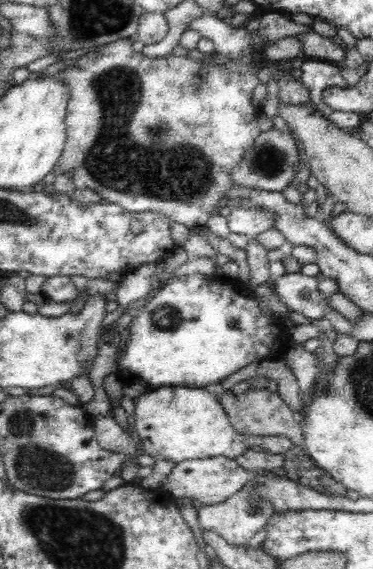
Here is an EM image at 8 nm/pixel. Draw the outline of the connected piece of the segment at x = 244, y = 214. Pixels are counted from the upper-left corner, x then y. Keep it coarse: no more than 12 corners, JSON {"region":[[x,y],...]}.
{"region":[[234,207],[226,218],[231,233],[249,239],[273,229],[268,208]]}

